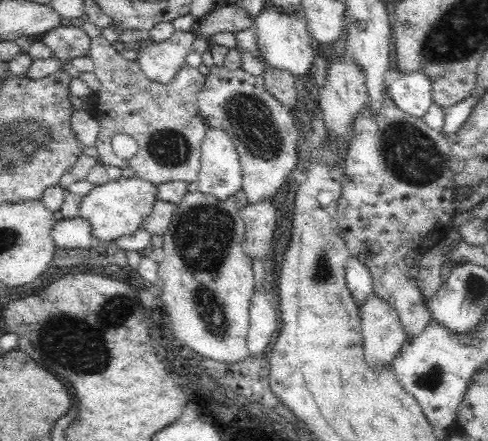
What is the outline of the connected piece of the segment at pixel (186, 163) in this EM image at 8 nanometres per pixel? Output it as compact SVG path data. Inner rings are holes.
M102 35L90 39L89 58L93 61L93 72L99 80L99 89L92 94L91 115L99 122L100 132L96 140L98 160L104 165L117 168L133 168L137 177L149 181L155 186L169 181L184 181L191 183L196 181L199 174L201 159L201 142L204 139L207 125L197 112L197 92L204 83L204 76L197 68L183 65L173 76L169 84L161 84L149 80L137 61L128 61L120 56ZM118 134L133 136L139 145L137 154L129 160L121 159L115 155L111 139Z

